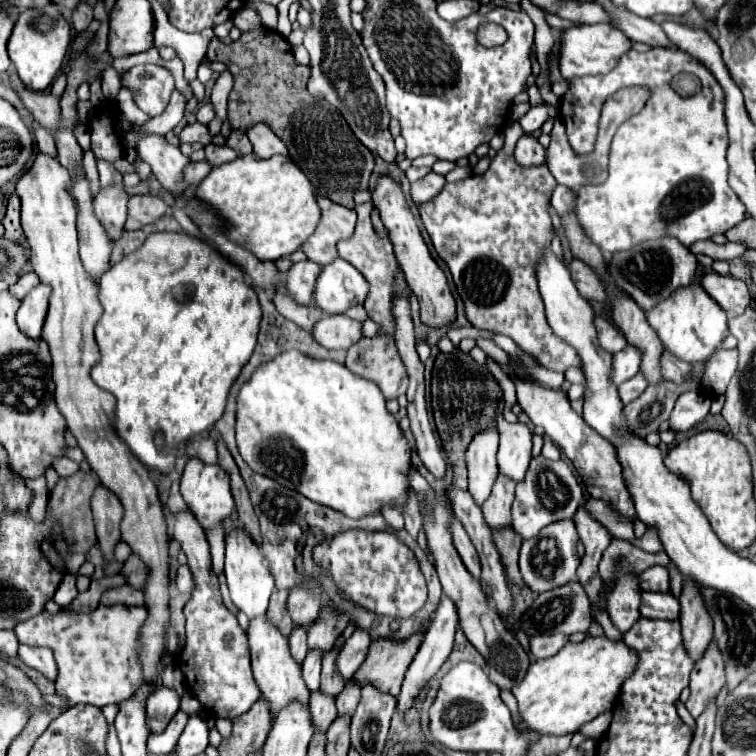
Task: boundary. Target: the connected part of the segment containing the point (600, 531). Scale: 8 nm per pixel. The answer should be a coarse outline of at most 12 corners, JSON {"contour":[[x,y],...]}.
{"contour":[[580,506],[574,516],[586,554],[578,582],[596,572],[612,534]]}

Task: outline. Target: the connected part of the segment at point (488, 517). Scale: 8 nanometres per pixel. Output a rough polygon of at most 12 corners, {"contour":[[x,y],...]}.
{"contour":[[498,474],[482,506],[490,528],[512,524],[514,500],[512,480]]}

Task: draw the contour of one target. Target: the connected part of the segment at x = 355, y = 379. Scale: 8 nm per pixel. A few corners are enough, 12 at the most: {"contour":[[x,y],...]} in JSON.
{"contour":[[288,350],[240,388],[254,472],[360,520],[406,504],[380,388]]}

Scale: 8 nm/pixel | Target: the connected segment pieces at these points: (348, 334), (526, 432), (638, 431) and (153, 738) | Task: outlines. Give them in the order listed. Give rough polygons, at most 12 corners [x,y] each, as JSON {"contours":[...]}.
{"contours":[[[324,314],[312,336],[328,350],[348,350],[362,338],[362,322]],[[497,410],[498,468],[518,484],[532,458],[532,432]],[[700,380],[648,386],[626,404],[628,430],[656,432],[670,418],[676,398],[696,390]],[[178,710],[162,734],[148,736],[148,752],[170,754],[188,722]]]}

